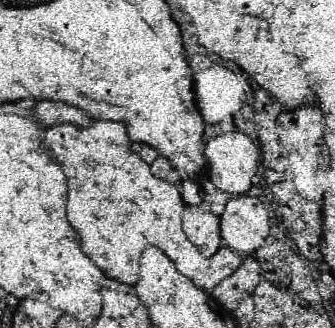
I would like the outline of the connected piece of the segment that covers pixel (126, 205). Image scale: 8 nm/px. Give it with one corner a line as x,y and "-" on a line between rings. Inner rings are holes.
97,122
85,130
71,124
51,126
43,136
43,146
57,158
61,170
67,176
67,222
79,234
83,252
107,278
127,286
135,286
141,280
139,260
147,246
161,250
175,264
177,272
191,280
197,280
199,272
207,268
207,260
185,238
183,202
179,190
169,180
155,178
149,172
149,164
131,152
131,140
127,138
125,128
121,124

